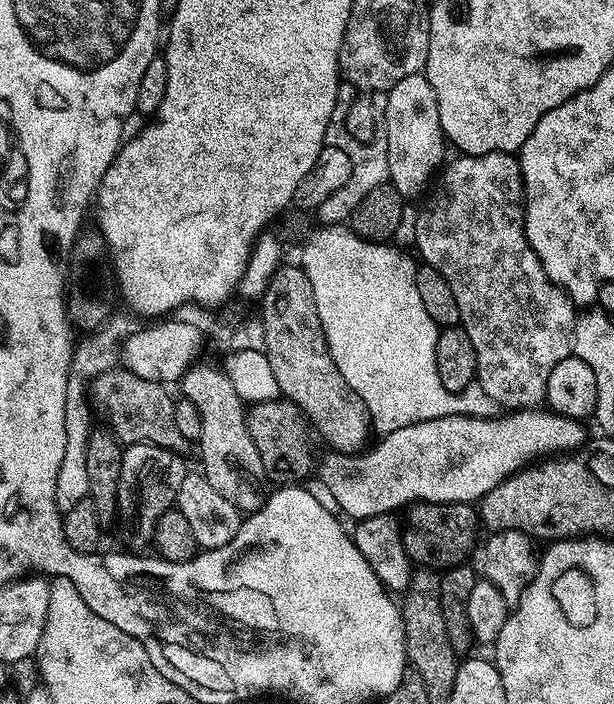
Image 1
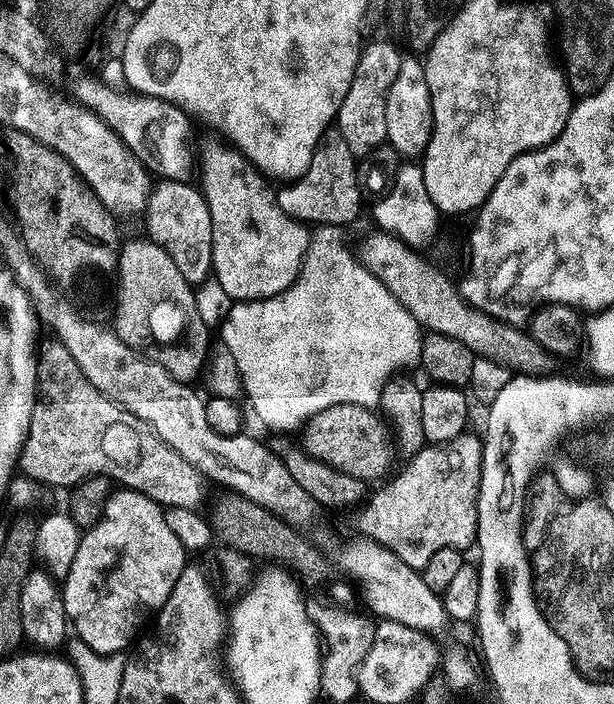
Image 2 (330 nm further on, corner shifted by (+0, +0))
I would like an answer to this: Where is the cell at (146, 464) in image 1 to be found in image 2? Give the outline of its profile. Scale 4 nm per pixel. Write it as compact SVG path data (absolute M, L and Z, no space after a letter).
M116 491L120 492L114 493L104 508L104 520L98 521L96 525L93 523L81 535L73 565L62 580L69 625L78 639L86 642L90 650L102 656L123 653L123 648L137 639L136 631L147 620L151 621L166 602L166 598L170 598L170 590L174 590L174 582L178 582L178 574L182 574L186 563L182 542L178 542L178 538L168 532L168 527L158 515L156 503L141 492Z

